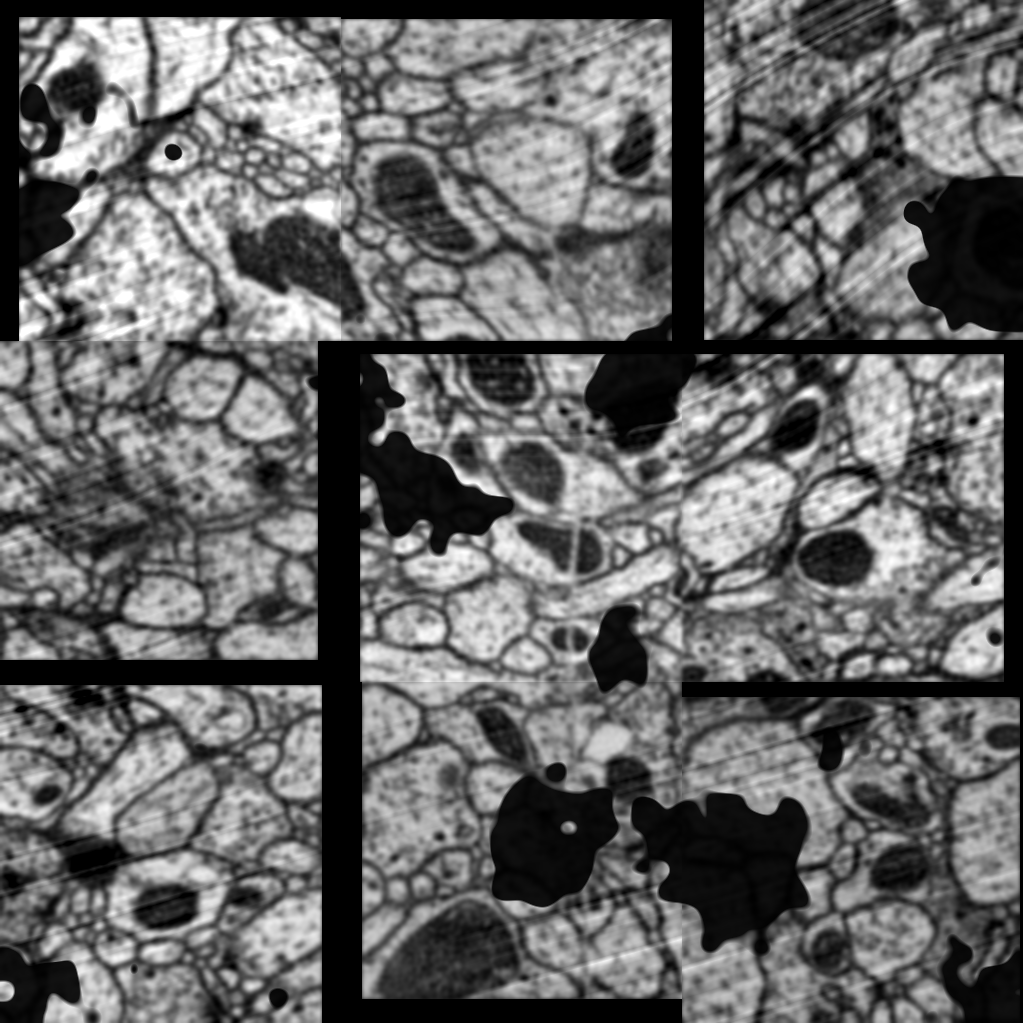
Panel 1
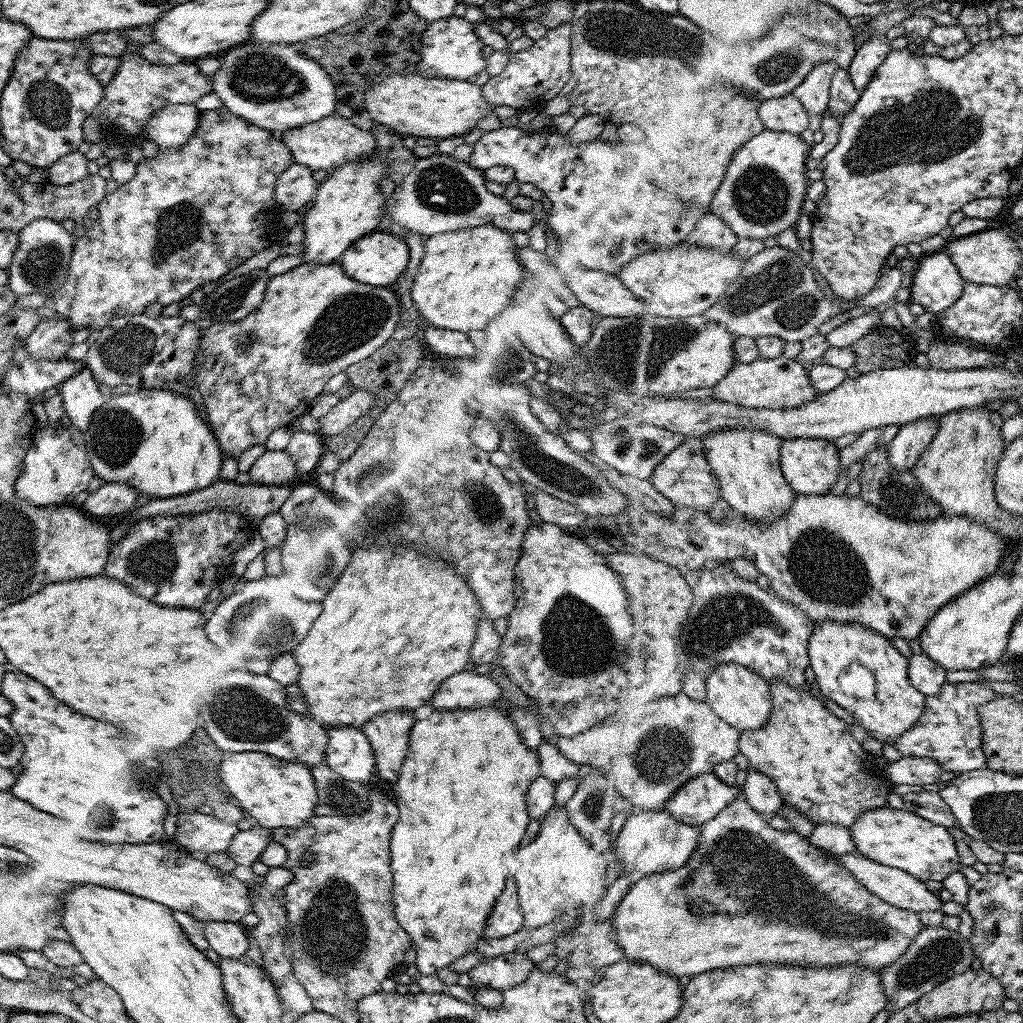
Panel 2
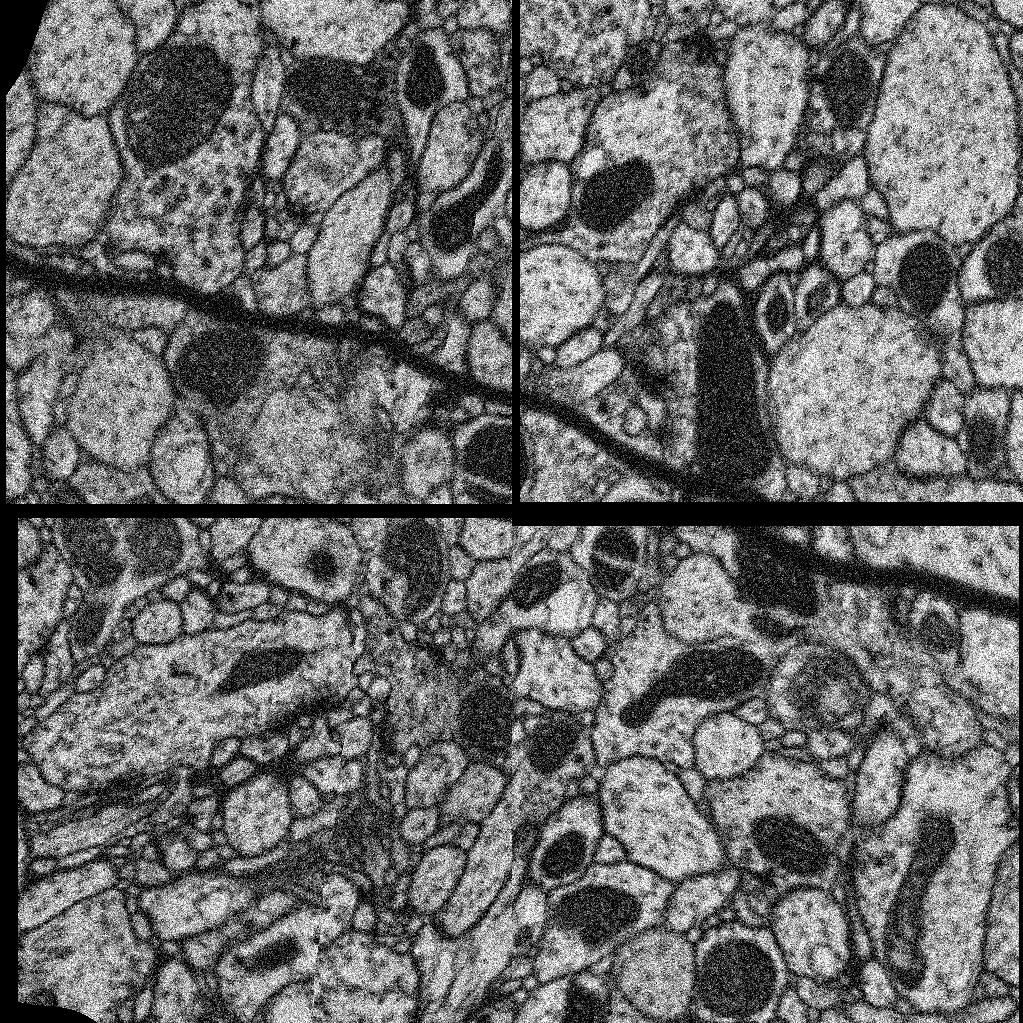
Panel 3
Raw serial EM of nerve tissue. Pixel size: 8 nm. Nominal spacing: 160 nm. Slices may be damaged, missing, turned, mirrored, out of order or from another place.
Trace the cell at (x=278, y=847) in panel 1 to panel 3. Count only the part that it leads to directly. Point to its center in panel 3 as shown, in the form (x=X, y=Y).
(x=700, y=896)

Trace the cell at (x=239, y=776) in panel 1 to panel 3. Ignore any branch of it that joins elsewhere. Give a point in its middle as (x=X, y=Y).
(x=589, y=919)

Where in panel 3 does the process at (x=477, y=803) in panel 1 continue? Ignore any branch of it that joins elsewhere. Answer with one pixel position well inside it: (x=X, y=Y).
(x=728, y=744)

